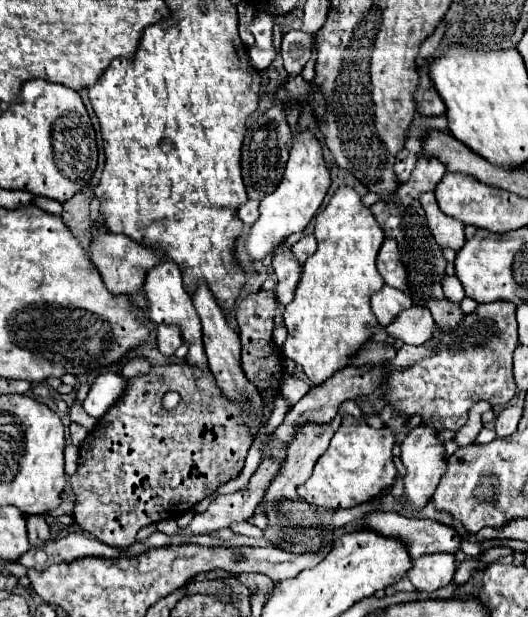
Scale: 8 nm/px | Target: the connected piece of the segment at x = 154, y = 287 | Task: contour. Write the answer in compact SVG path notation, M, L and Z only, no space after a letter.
M163 260L159 264L155 264L147 278L145 278L145 296L149 302L149 316L157 322L157 324L177 324L181 326L183 332L183 340L189 342L189 352L187 352L187 362L195 364L195 366L203 366L207 368L207 358L205 358L205 350L203 350L203 334L201 334L201 320L197 318L197 310L193 306L191 296L187 294L187 290L183 288L183 280L181 280L181 272L179 266L173 260Z

